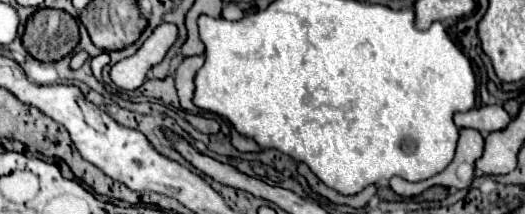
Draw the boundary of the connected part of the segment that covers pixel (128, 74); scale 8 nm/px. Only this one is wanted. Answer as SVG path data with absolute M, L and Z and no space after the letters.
M161 23L153 29L151 37L141 45L141 49L131 55L121 59L119 63L115 63L111 67L111 79L117 87L133 91L139 89L145 81L147 71L161 63L161 59L165 57L165 53L169 51L169 47L175 43L177 39L177 27L171 23Z

